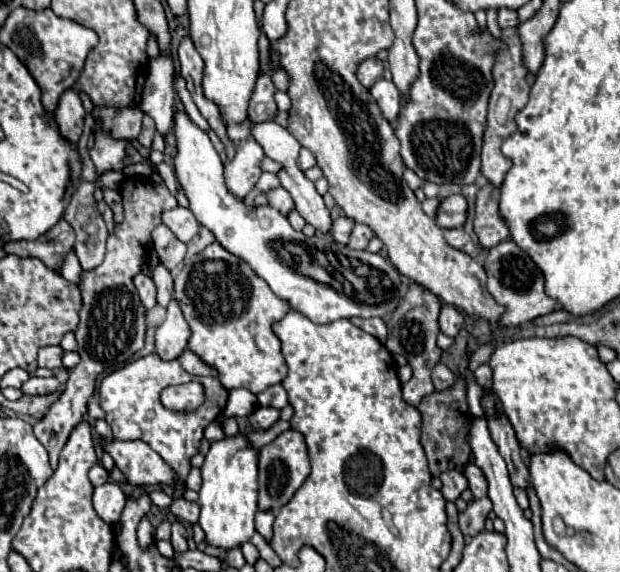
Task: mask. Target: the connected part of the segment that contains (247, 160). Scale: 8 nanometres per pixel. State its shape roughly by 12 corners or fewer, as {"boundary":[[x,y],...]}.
{"boundary":[[255,139],[225,165],[225,185],[245,199],[261,175],[263,149]]}

